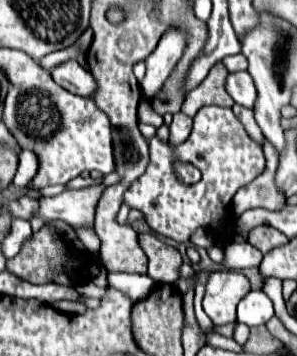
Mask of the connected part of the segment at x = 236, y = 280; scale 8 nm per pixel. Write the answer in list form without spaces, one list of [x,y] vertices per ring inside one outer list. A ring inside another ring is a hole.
[[[211,272],[205,284],[203,310],[215,326],[233,324],[239,300],[249,292],[249,280],[241,272]]]

